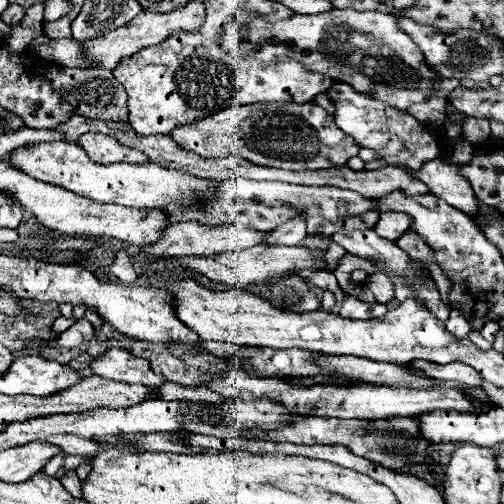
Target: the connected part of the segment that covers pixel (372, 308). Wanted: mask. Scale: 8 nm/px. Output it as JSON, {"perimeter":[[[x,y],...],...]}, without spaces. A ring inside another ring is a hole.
{"perimeter":[[[347,296],[343,306],[341,306],[341,316],[351,318],[351,320],[367,320],[372,318],[382,318],[388,312],[384,304],[363,302],[359,298]]]}

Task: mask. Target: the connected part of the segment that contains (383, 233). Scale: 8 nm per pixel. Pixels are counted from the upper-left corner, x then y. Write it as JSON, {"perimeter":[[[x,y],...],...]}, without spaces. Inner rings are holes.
{"perimeter":[[[385,212],[373,226],[373,230],[385,240],[397,240],[407,228],[411,228],[411,220],[403,212]]]}

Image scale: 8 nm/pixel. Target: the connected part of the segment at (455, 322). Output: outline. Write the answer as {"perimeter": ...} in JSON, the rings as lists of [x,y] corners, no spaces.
{"perimeter":[[[451,306],[451,314],[449,314],[449,320],[445,322],[445,328],[447,328],[455,338],[469,338],[469,334],[473,332],[467,316],[463,316],[463,312],[459,312],[455,306]]]}

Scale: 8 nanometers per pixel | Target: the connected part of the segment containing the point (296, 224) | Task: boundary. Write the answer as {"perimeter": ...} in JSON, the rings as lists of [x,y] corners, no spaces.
{"perimeter":[[[295,218],[295,220],[291,220],[291,222],[285,222],[281,228],[273,230],[273,232],[267,236],[265,244],[267,244],[267,246],[271,246],[271,244],[295,246],[295,244],[299,244],[305,236],[307,236],[307,232],[305,232],[305,222]]]}

